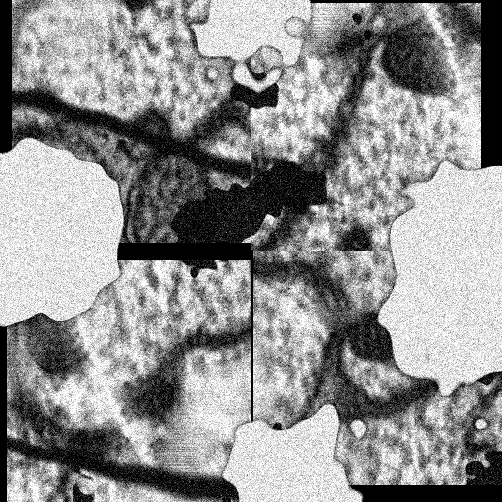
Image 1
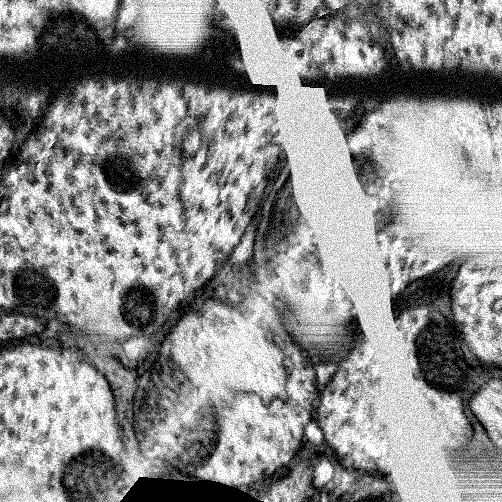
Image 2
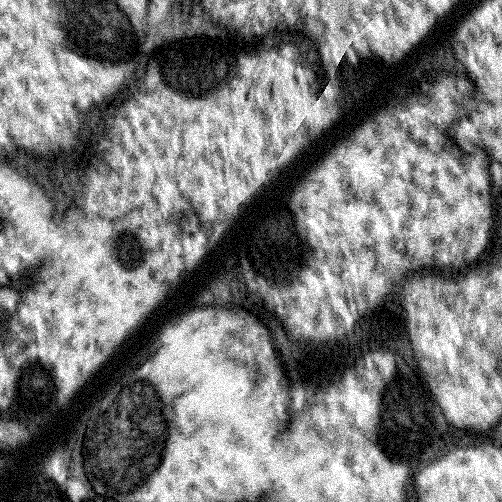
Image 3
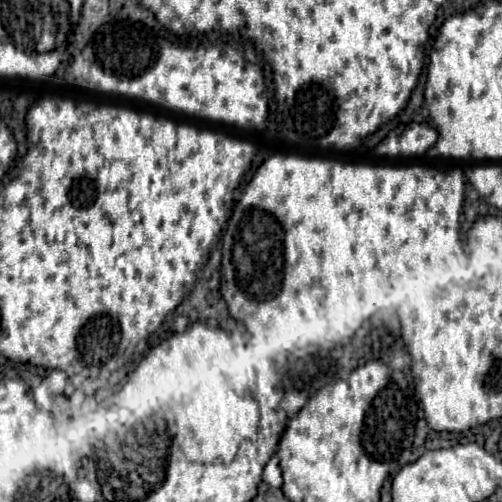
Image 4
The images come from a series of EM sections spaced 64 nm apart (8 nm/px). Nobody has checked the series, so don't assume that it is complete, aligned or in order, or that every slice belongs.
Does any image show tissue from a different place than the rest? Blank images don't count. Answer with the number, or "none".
none

